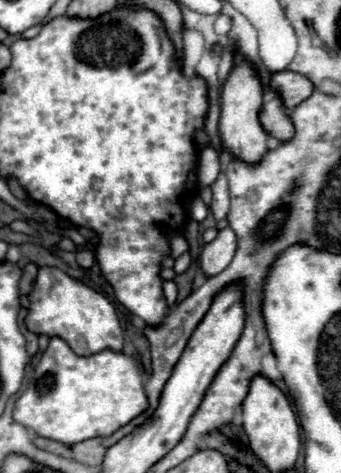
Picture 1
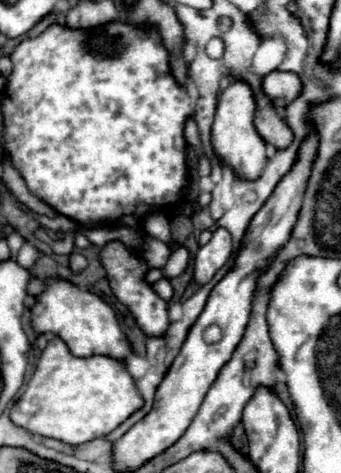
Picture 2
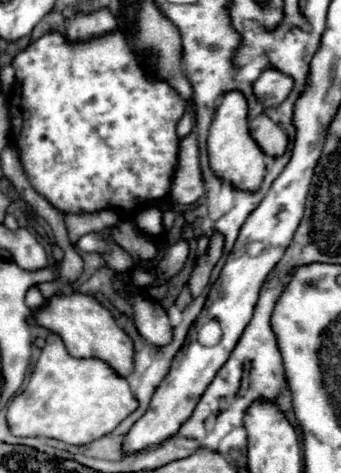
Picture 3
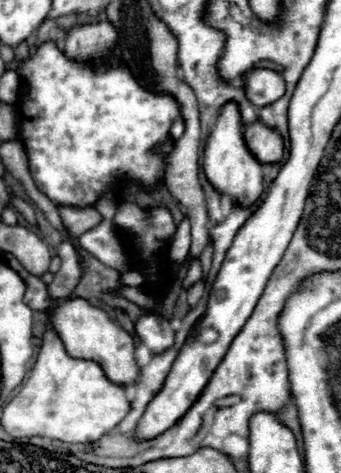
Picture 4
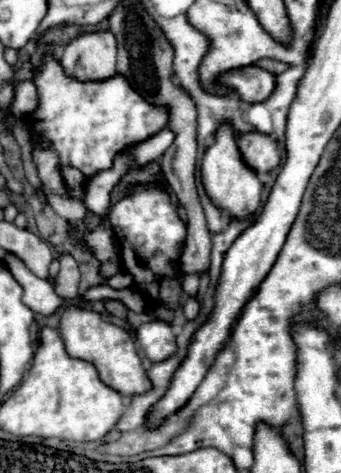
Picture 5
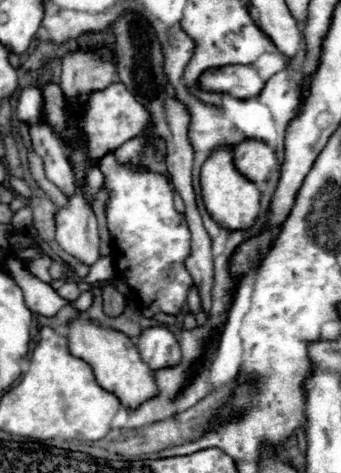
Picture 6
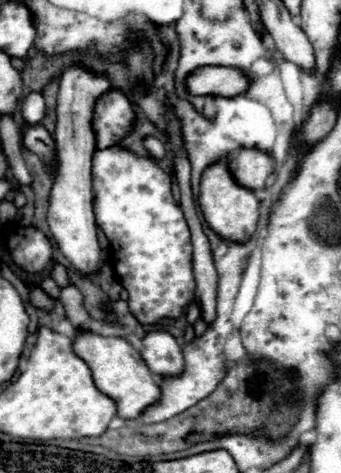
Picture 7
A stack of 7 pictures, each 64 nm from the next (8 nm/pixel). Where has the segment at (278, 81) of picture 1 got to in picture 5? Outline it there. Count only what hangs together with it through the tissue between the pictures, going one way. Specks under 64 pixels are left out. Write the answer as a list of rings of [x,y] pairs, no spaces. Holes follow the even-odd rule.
[[[258,66],[240,68],[236,72],[228,72],[222,80],[226,86],[232,86],[238,96],[248,104],[258,104],[268,100],[276,90],[276,76]]]

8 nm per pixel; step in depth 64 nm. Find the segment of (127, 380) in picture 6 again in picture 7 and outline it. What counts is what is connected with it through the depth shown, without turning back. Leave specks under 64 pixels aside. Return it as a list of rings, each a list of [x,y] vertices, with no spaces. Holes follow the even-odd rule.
[[[78,328],[72,346],[74,346],[74,352],[90,366],[96,388],[116,402],[118,416],[136,418],[148,404],[154,404],[156,400],[160,400],[160,388],[156,386],[154,374],[144,364],[140,352],[124,338],[100,336],[96,332]]]

